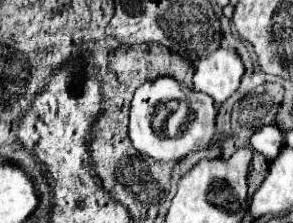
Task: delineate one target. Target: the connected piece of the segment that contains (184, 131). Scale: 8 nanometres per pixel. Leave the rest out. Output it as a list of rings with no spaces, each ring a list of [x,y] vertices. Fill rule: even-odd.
[[[163,76],[135,90],[131,102],[129,138],[139,152],[151,156],[157,162],[179,162],[187,154],[205,150],[209,146],[209,142],[215,136],[215,116],[217,116],[217,108],[213,104],[213,98],[195,92],[187,86],[181,86],[173,78]],[[171,116],[183,116],[179,128],[175,128],[169,122]]]

